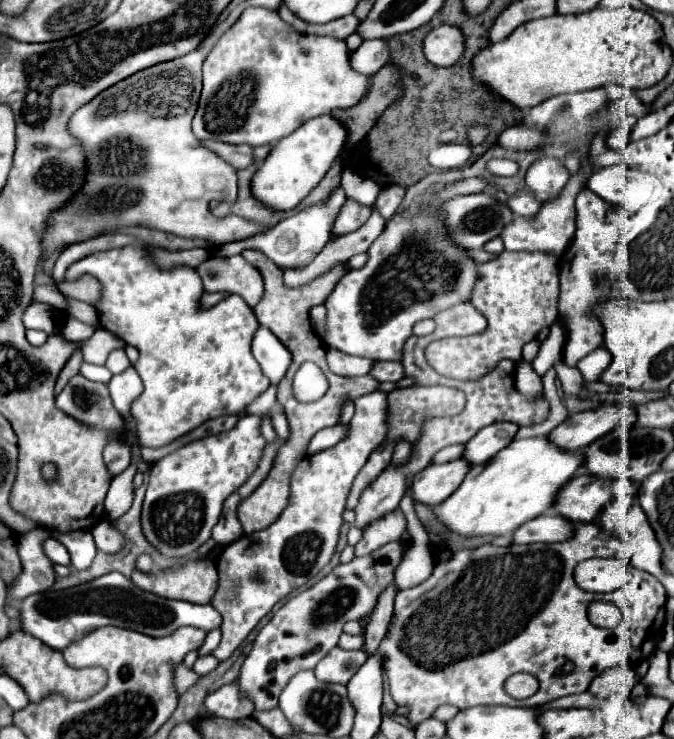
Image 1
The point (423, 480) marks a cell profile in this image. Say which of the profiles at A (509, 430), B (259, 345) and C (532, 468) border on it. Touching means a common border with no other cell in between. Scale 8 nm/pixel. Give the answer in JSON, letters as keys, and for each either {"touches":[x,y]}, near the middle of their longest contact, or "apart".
{"A":{"touches":[467,460]},"B":"apart","C":{"touches":[455,489]}}

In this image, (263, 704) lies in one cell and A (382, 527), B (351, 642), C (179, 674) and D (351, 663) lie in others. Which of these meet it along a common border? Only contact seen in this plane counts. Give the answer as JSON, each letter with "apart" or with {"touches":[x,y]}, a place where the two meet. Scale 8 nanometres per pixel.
{"A":{"touches":[379,549]},"B":{"touches":[339,639]},"C":"apart","D":{"touches":[324,656]}}

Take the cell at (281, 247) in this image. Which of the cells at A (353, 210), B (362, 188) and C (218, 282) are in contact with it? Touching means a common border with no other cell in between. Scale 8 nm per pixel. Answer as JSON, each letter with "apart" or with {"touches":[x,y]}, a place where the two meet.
{"A":{"touches":[337,218]},"B":{"touches":[344,191]},"C":{"touches":[225,257]}}

